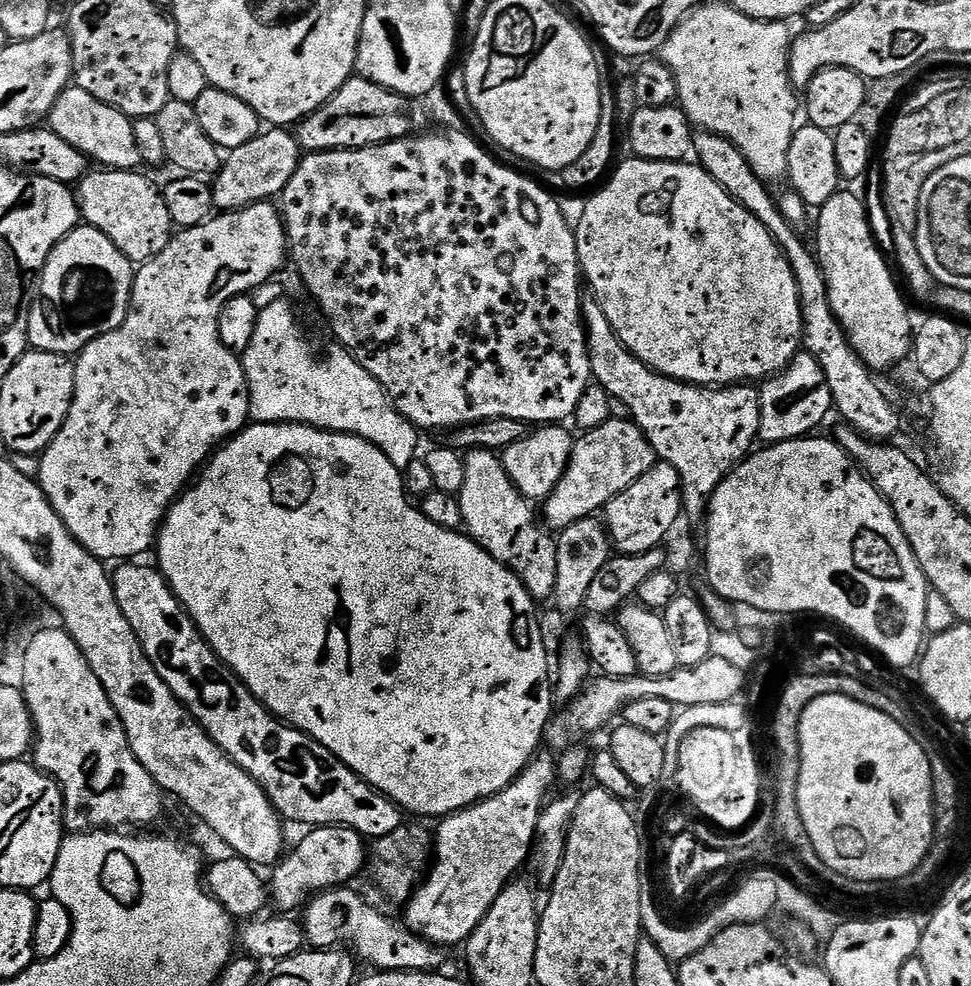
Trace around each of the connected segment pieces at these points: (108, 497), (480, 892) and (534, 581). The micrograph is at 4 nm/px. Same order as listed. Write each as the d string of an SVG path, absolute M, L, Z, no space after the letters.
M261 202L240 208L237 212L220 212L204 224L177 231L166 246L166 250L162 250L154 259L143 261L139 265L132 282L132 301L121 328L115 328L94 338L78 354L75 361L76 395L72 398L72 405L63 426L39 457L41 460L38 483L50 506L63 518L73 538L102 562L109 562L108 560L128 562L133 558L143 557L140 555L155 545L161 523L167 516L173 500L189 487L190 481L201 471L202 465L212 453L249 423L250 398L248 383L244 377L244 365L241 357L231 352L220 341L216 323L222 306L230 302L230 298L251 293L252 289L262 282L273 279L279 273L276 271L283 266L284 260L286 264L288 237L284 231L281 209L277 205L275 208L274 205L272 202Z
M532 759L524 767L524 771L498 794L487 796L468 808L453 812L437 823L440 825L434 828L434 859L431 861L430 871L423 877L422 883L406 904L408 909L404 912L403 923L408 931L423 936L425 940L437 946L463 945L467 941L469 934L488 913L500 891L519 873L516 871L519 870L520 863L529 859L530 849L536 838L540 810L549 799L548 787L558 772L557 763L553 759L552 761L540 759Z
M473 448L464 456L464 466L465 478L462 490L458 493L464 519L463 531L498 562L505 564L524 583L533 600L543 602L547 596L549 599L556 591L558 578L558 554L553 533L542 527L537 513L536 516L532 513L533 505L514 486L514 482L506 474L503 459L497 453L490 451L489 448Z

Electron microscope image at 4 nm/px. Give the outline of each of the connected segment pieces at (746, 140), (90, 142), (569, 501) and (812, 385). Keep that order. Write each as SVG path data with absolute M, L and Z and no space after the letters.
M704 2L693 12L688 13L676 25L676 29L668 35L663 48L658 53L659 59L663 60L666 66L670 66L670 70L674 74L679 107L683 108L693 125L697 129L713 132L730 142L734 142L734 146L738 146L738 150L742 150L742 154L746 158L748 165L754 170L754 174L758 174L758 178L765 182L773 182L772 180L780 179L783 181L787 177L790 142L798 127L798 121L796 121L796 96L798 96L798 92L797 89L792 87L792 79L788 73L788 59L790 58L794 32L791 32L788 27L787 23L779 20L755 20L750 18L746 14L742 14L737 8L733 8L731 3L728 2L724 2L724 4L708 4L708 2Z
M69 86L64 89L64 93L54 102L54 106L48 112L46 121L47 127L51 128L58 138L66 138L72 148L84 153L85 157L97 160L97 165L108 170L136 170L141 167L142 161L138 154L138 142L134 142L133 121L126 114L119 112L114 106L106 102L98 102L94 94L86 94L86 90Z
M610 419L602 426L583 433L573 443L568 469L562 474L558 486L554 486L547 500L543 501L543 523L549 529L563 530L574 522L595 517L599 508L601 511L619 492L642 478L642 474L646 474L656 463L656 451L631 419Z
M799 351L785 368L769 376L758 388L760 394L760 435L765 445L781 444L787 440L807 437L824 419L834 405L828 387L824 385L822 366L806 351Z

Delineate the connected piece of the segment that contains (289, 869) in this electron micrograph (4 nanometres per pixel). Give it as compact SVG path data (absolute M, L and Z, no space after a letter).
M316 826L300 840L296 849L289 851L271 869L270 900L277 904L279 911L291 913L291 908L299 909L313 894L321 890L331 890L347 885L365 867L366 852L364 854L365 837L353 828L347 826Z

